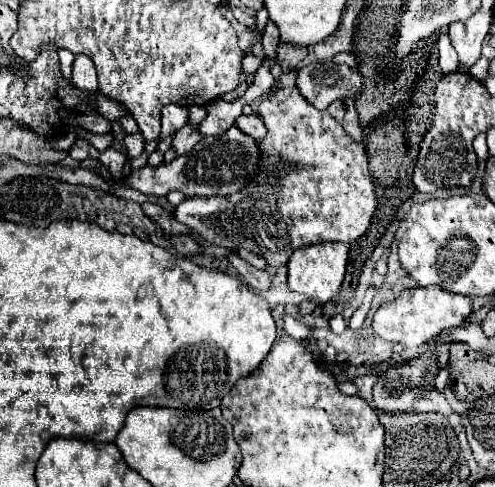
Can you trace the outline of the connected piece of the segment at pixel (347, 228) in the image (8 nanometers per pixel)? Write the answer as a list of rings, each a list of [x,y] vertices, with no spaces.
[[[297,87],[273,91],[265,101],[261,101],[257,115],[263,119],[267,135],[257,141],[261,151],[259,171],[251,175],[247,187],[227,197],[189,197],[187,201],[181,201],[179,207],[175,207],[175,219],[197,231],[205,241],[213,245],[257,253],[271,267],[285,265],[295,249],[307,245],[323,241],[353,243],[359,239],[367,231],[377,205],[365,145],[355,143],[343,125],[337,123],[327,111],[319,111],[307,103]]]

